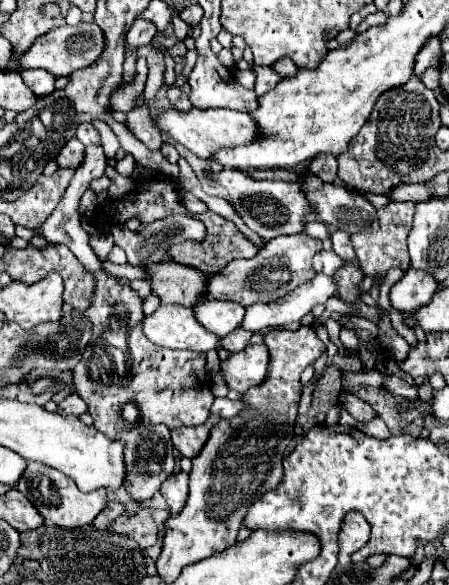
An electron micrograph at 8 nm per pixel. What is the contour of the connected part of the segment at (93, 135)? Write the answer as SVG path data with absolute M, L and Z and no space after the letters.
M82 123L82 125L78 125L76 137L78 137L84 145L100 145L100 133L92 127L92 123Z

